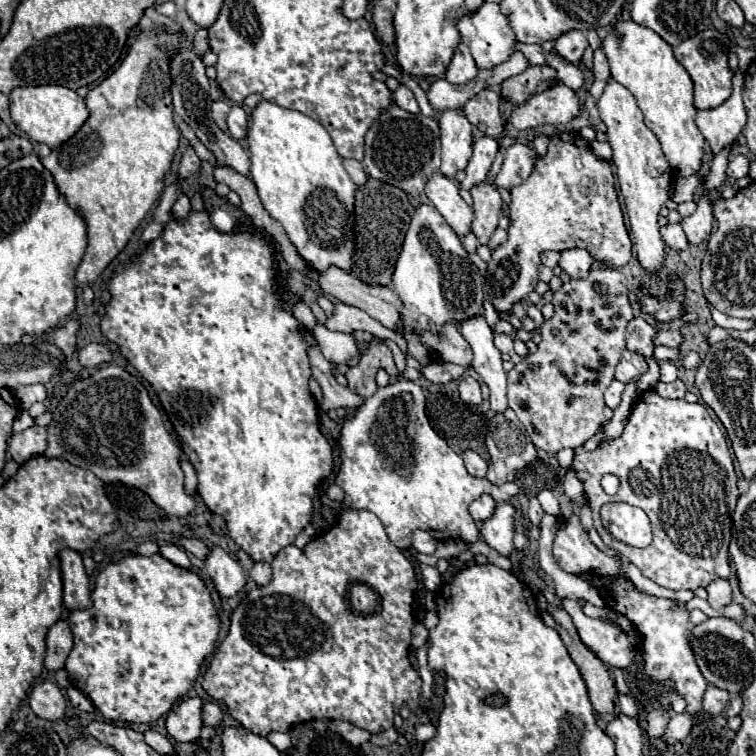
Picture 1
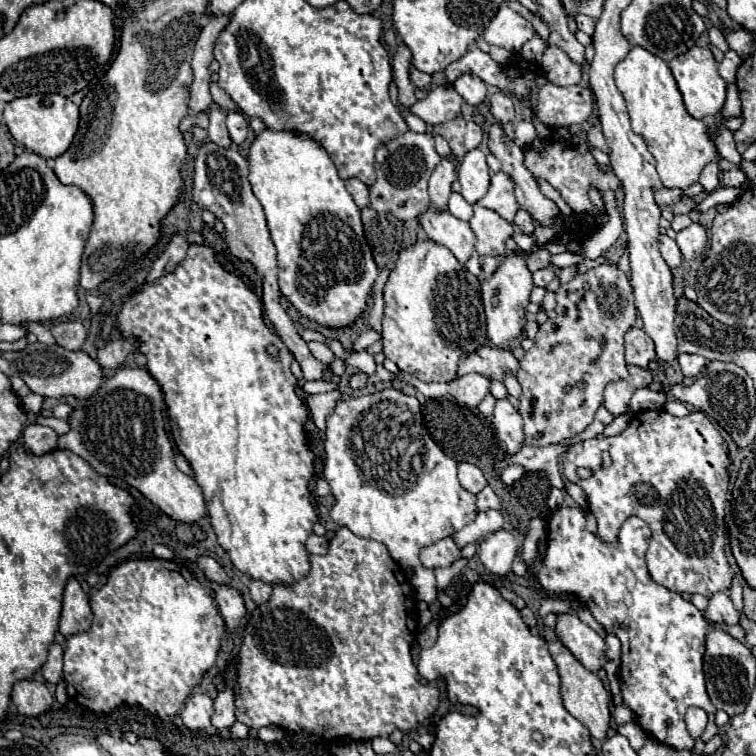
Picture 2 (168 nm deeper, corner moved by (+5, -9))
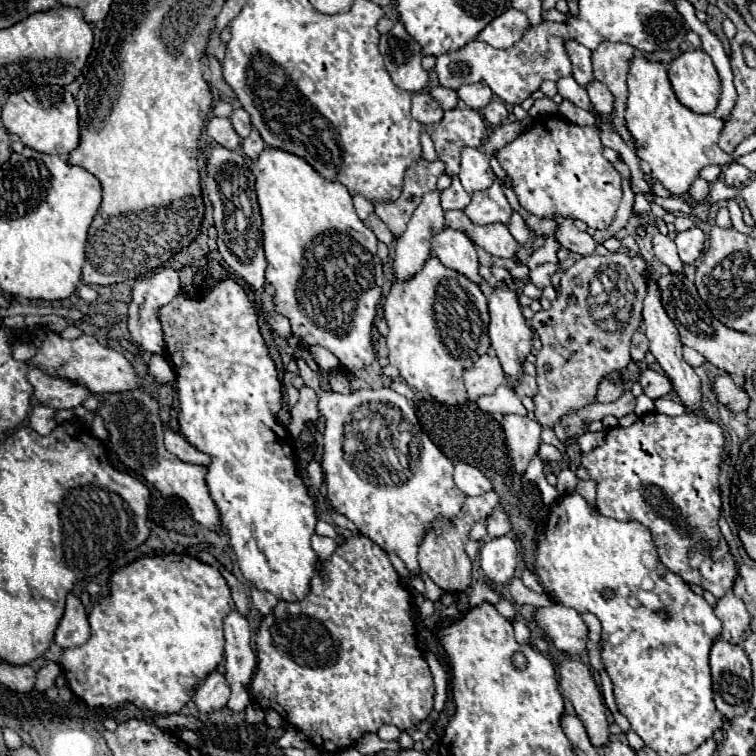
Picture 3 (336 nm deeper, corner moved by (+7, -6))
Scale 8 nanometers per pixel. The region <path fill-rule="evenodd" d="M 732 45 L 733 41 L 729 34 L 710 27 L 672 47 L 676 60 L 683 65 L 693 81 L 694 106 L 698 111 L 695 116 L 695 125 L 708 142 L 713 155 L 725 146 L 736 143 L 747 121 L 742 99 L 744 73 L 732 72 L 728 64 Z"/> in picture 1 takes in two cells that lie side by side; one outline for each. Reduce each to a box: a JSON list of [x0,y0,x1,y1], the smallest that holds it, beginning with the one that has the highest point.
[[672,27,734,111],[695,72,747,155]]

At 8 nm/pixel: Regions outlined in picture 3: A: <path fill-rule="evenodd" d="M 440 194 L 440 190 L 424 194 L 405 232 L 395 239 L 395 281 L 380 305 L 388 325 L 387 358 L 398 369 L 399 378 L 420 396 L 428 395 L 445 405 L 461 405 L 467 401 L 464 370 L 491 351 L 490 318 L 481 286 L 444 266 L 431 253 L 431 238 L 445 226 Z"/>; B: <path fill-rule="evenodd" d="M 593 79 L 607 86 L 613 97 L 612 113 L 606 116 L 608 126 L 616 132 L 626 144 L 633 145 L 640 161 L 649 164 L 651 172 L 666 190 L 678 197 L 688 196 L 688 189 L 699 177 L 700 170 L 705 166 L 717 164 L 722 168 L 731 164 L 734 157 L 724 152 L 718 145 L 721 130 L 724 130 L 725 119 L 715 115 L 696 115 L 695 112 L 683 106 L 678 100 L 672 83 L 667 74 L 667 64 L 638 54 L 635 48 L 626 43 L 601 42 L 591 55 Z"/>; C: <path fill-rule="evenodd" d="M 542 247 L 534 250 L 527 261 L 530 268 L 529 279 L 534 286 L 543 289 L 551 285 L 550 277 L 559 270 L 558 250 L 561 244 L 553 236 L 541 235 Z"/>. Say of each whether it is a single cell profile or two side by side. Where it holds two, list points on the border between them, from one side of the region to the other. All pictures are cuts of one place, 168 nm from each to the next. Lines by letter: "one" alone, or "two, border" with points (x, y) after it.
A: two, border (431, 253), (416, 273), (405, 280), (395, 281)
B: two, border (636, 52), (628, 64), (624, 110), (624, 120), (627, 130), (634, 139), (633, 145)
C: two, border (557, 265), (553, 262), (539, 263), (530, 270)

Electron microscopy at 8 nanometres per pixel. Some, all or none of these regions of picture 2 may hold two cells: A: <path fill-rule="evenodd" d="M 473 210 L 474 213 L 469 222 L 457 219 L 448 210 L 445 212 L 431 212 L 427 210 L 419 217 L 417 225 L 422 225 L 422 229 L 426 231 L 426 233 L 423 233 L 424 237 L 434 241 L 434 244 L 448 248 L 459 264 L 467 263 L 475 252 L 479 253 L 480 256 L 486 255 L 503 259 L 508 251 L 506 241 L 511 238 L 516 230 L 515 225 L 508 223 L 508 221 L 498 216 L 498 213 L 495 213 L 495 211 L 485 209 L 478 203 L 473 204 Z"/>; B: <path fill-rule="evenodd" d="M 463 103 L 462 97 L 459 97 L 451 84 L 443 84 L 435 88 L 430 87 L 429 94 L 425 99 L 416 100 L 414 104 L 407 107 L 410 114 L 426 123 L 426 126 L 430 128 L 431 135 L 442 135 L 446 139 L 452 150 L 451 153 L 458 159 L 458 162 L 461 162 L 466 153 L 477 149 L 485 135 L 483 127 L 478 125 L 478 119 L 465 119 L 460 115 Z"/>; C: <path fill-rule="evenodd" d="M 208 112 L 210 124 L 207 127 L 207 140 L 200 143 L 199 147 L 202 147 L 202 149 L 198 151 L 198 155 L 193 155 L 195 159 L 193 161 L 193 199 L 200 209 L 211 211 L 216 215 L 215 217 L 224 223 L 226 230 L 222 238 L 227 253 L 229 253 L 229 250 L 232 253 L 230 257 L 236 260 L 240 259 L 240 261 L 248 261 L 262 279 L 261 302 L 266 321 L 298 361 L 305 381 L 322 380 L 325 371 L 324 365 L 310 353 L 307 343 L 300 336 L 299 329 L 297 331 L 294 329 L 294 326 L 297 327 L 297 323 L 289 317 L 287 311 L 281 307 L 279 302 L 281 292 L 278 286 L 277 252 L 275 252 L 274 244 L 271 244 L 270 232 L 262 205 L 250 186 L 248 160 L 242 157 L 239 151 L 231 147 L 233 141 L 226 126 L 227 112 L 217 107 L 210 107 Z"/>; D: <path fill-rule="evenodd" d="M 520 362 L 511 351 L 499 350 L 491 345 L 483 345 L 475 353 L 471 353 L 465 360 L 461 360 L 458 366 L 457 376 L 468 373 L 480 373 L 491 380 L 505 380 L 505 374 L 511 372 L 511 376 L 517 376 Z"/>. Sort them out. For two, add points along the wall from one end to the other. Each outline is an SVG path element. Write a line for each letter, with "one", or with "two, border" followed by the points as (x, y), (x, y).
A: two, border (469, 222), (469, 227), (475, 237), (475, 251)
B: two, border (459, 115), (444, 122), (429, 127)
C: two, border (207, 140), (211, 140), (224, 148), (231, 147)
D: one

